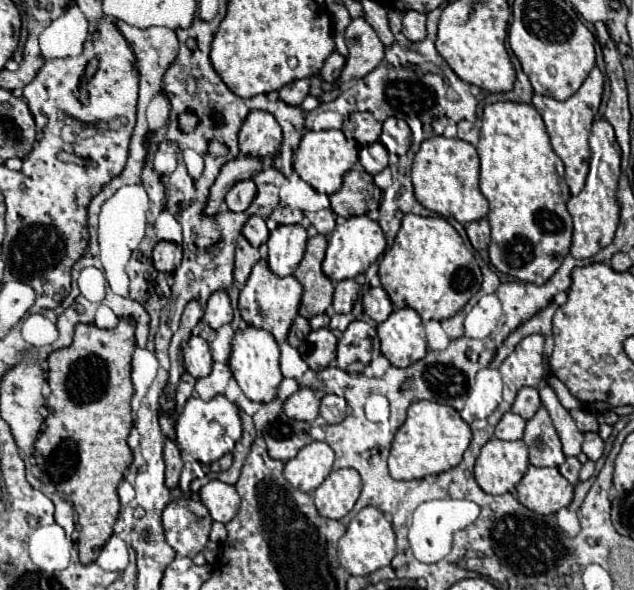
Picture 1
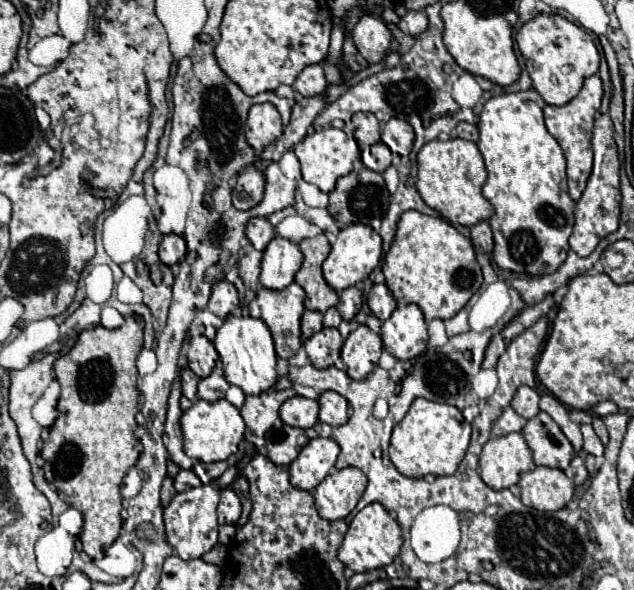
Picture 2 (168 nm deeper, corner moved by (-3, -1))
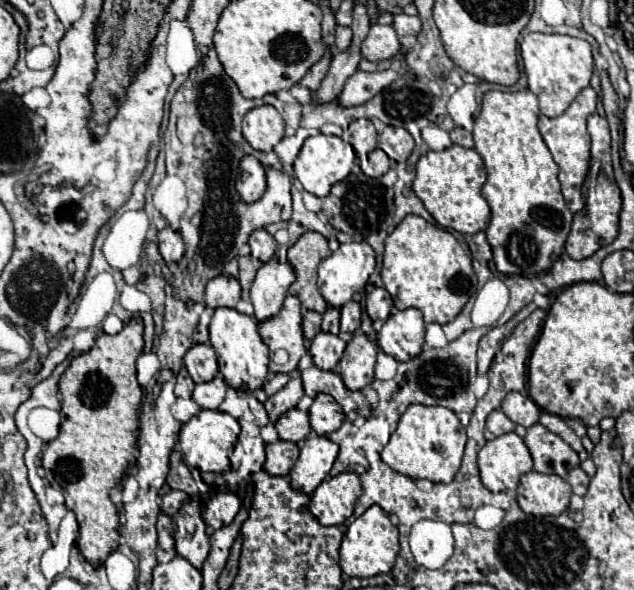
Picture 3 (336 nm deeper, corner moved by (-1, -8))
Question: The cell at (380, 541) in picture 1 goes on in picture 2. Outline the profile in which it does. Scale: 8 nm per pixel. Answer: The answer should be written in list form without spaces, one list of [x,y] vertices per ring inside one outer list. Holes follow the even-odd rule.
[[[374,502],[352,518],[348,532],[338,548],[338,558],[342,560],[344,566],[348,566],[354,572],[368,572],[388,566],[398,556],[400,548],[402,548],[402,532],[398,522],[386,512],[382,504]]]

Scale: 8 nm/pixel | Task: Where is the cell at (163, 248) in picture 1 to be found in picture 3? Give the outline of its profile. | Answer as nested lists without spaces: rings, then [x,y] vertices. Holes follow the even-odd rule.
[[[170,227],[158,231],[158,247],[160,247],[160,253],[166,263],[174,263],[174,261],[182,259],[182,255],[184,255],[182,237],[178,231],[174,231]]]

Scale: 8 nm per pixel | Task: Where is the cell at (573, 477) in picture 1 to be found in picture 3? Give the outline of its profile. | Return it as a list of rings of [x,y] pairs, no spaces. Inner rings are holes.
[[[574,467],[570,473],[568,473],[568,477],[566,477],[566,481],[570,483],[570,487],[572,487],[572,493],[576,493],[576,495],[584,495],[586,491],[588,491],[588,483],[590,483],[590,477],[580,469],[580,467]]]

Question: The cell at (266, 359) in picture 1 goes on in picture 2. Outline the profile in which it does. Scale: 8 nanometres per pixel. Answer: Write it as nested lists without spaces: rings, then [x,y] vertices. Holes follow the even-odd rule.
[[[228,316],[222,324],[222,328],[218,328],[218,332],[216,332],[214,346],[220,354],[226,380],[230,384],[242,388],[244,394],[256,396],[256,394],[262,394],[262,392],[268,392],[270,388],[274,388],[274,384],[278,380],[278,372],[276,372],[278,354],[274,350],[272,334],[262,320],[256,320],[252,316],[244,316],[244,318]]]

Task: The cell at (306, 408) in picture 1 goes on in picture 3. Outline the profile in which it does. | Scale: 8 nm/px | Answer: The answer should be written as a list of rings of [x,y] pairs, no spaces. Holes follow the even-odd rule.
[[[290,409],[284,415],[280,415],[280,419],[276,421],[276,431],[278,437],[284,441],[292,441],[298,443],[302,439],[308,437],[310,433],[310,421],[308,421],[308,413],[300,411],[300,409]]]

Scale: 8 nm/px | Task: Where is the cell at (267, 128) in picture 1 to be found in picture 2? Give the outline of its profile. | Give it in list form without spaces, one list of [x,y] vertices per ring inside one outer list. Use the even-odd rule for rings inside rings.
[[[256,104],[250,108],[246,122],[246,140],[256,150],[262,152],[268,144],[280,138],[284,126],[278,110],[272,104]]]

